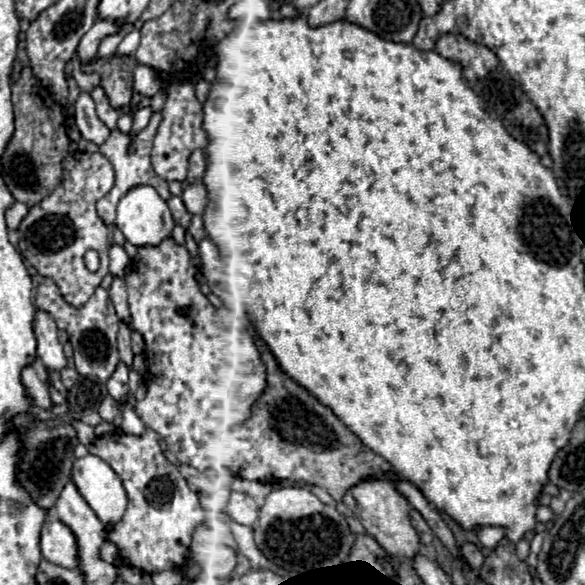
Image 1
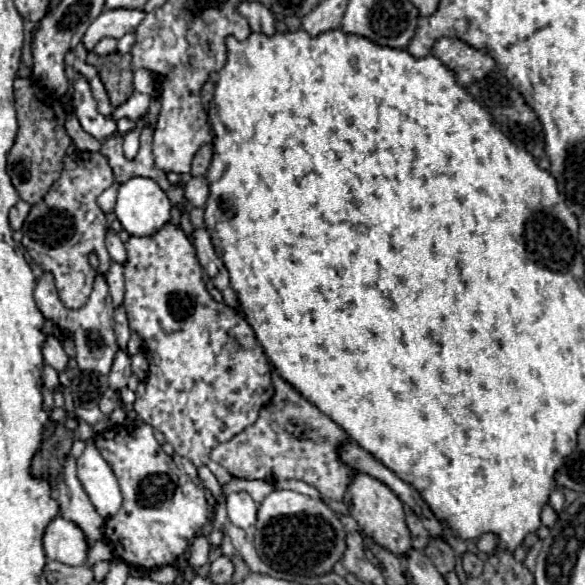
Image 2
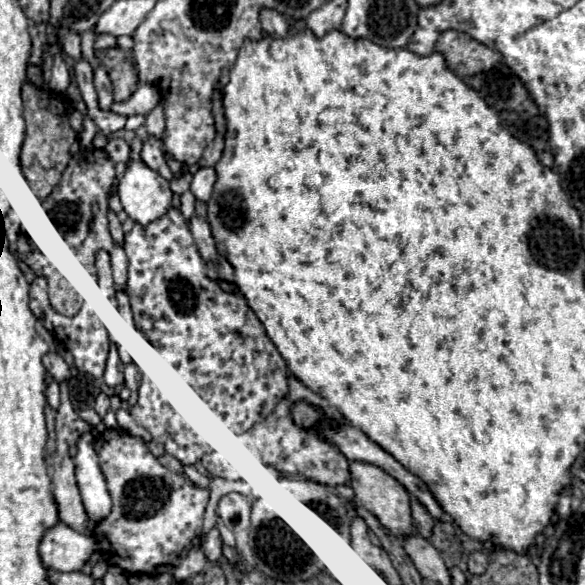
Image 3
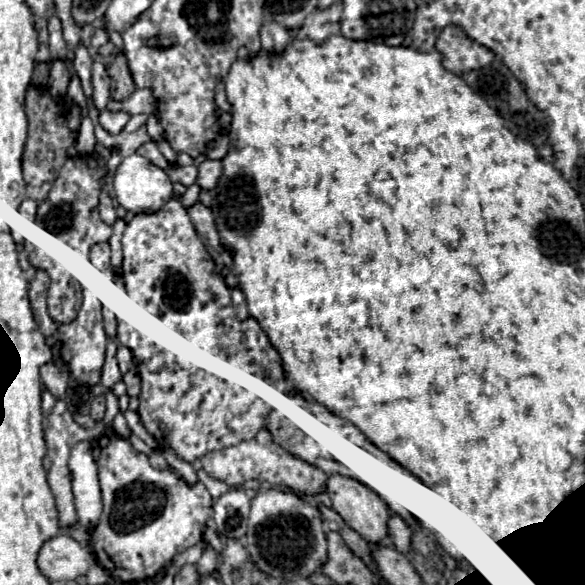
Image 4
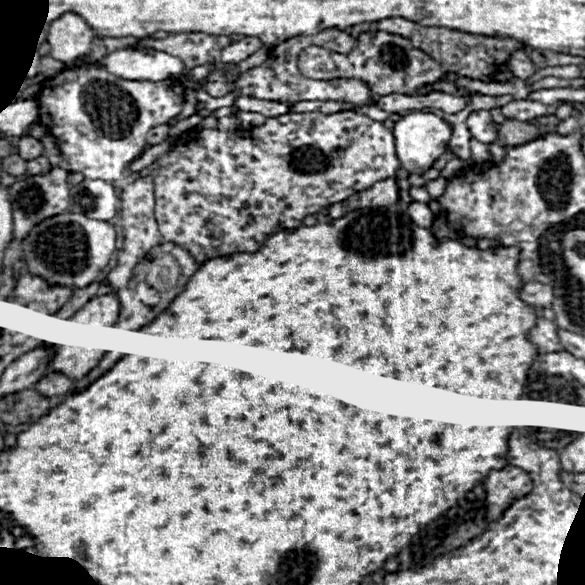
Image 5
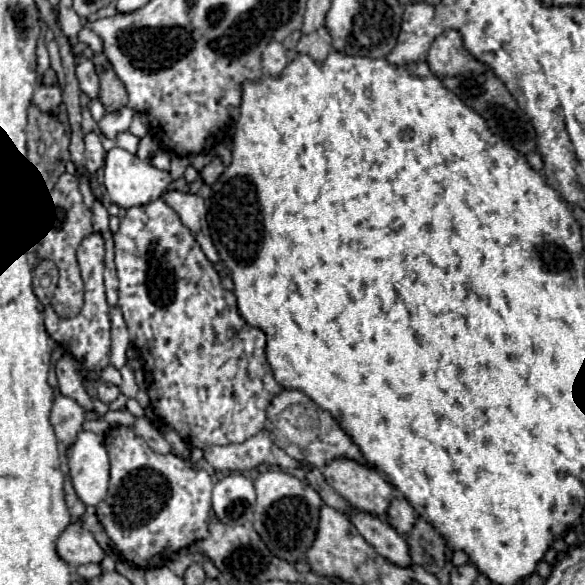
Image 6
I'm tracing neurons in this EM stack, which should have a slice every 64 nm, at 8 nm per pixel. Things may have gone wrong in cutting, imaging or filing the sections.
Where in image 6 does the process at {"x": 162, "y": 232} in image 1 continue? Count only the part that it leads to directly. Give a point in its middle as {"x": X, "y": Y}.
{"x": 131, "y": 183}

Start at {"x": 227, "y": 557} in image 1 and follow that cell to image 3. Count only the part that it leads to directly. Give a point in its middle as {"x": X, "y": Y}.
{"x": 214, "y": 580}

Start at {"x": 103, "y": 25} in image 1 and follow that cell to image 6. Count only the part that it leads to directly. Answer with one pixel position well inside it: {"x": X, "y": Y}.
{"x": 133, "y": 0}

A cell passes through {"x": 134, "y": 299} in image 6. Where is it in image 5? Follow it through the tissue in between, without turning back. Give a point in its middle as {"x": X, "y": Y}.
{"x": 215, "y": 194}

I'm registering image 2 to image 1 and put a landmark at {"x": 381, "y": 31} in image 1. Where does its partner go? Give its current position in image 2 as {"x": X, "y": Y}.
{"x": 381, "y": 35}

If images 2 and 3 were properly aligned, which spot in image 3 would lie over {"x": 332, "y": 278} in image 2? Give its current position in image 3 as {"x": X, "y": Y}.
{"x": 338, "y": 273}

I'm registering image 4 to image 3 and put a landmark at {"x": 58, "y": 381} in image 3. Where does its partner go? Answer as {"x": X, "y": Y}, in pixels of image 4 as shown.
{"x": 52, "y": 390}

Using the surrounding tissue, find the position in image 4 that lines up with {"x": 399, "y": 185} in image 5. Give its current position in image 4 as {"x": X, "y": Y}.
{"x": 186, "y": 193}

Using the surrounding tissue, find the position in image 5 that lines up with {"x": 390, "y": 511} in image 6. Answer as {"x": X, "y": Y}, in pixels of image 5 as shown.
{"x": 62, "y": 372}

